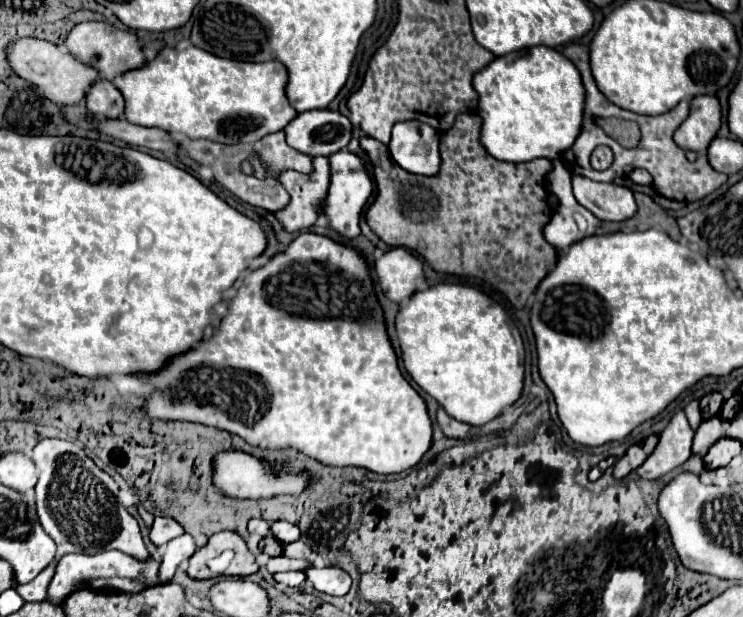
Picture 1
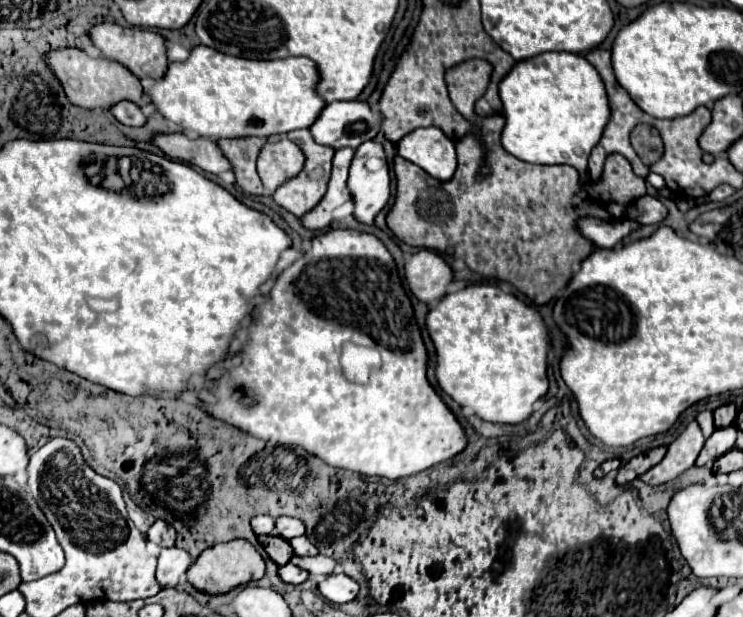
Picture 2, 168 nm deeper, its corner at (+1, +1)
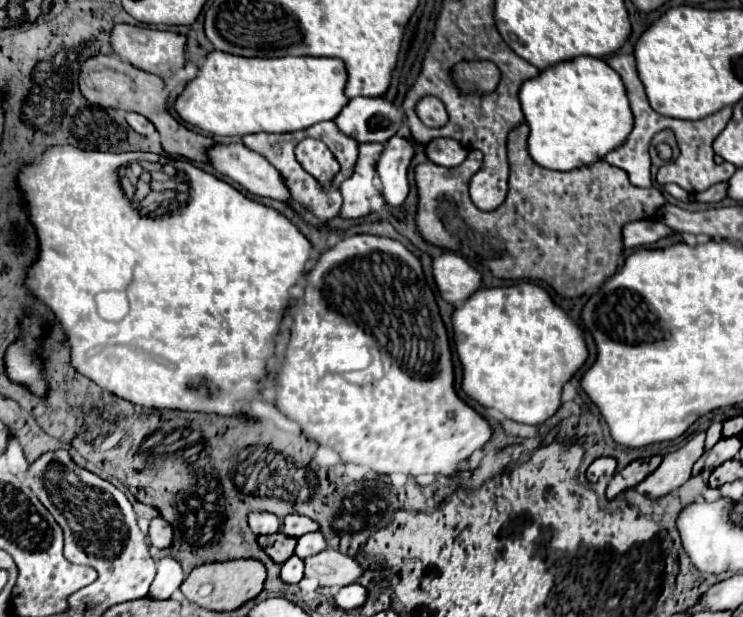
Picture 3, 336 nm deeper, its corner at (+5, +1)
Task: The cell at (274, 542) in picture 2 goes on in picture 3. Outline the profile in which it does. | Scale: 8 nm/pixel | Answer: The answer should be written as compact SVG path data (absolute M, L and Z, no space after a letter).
M274 533L274 535L260 535L258 537L260 547L276 561L276 563L284 563L286 559L290 559L294 555L294 547L296 547L296 539L288 537L284 533Z

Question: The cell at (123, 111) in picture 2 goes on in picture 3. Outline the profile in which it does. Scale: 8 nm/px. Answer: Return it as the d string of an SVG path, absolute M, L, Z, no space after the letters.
M128 113L128 115L126 115L126 121L128 121L128 125L130 125L134 131L138 131L140 135L150 137L150 135L156 133L156 127L154 127L146 117L142 117L142 115L138 115L138 113Z

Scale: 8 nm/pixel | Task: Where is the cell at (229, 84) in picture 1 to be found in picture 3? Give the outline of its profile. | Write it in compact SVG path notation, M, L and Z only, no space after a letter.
M212 51L196 79L176 101L178 115L214 137L244 137L250 133L292 133L320 121L332 121L346 107L346 67L338 58L238 57Z

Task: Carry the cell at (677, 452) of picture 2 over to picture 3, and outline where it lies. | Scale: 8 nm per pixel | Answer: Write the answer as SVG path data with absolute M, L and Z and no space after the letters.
M696 433L684 447L674 453L668 453L662 459L660 467L636 485L636 491L650 499L660 499L682 487L690 479L692 465L704 453L704 437L704 433Z

